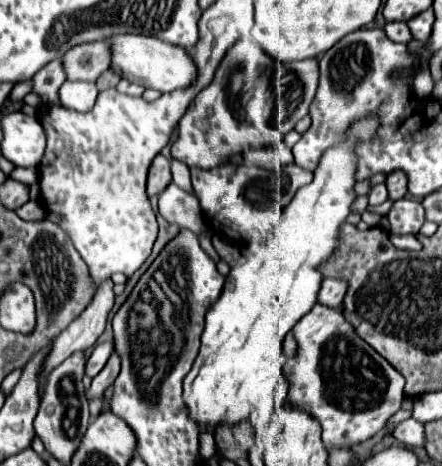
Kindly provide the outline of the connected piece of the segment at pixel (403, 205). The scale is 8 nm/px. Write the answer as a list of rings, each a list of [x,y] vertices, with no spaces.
[[[399,199],[393,203],[391,211],[387,213],[387,219],[391,223],[393,235],[407,235],[407,233],[419,233],[419,229],[425,223],[425,209],[419,201],[413,199]]]

